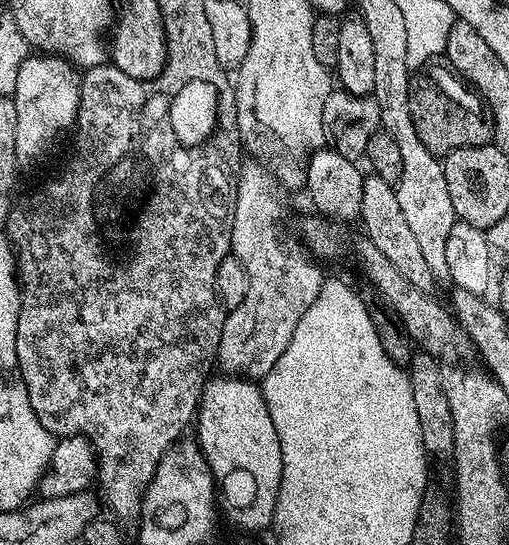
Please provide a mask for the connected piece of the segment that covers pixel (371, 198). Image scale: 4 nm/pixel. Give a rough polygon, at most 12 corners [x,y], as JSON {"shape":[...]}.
{"shape":[[363,179],[367,241],[418,289],[434,290],[396,186]]}

